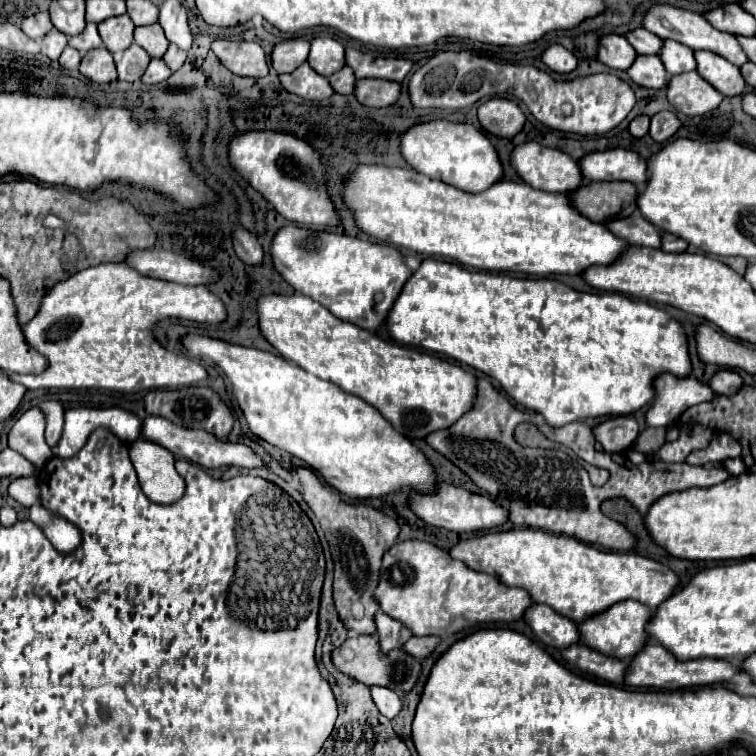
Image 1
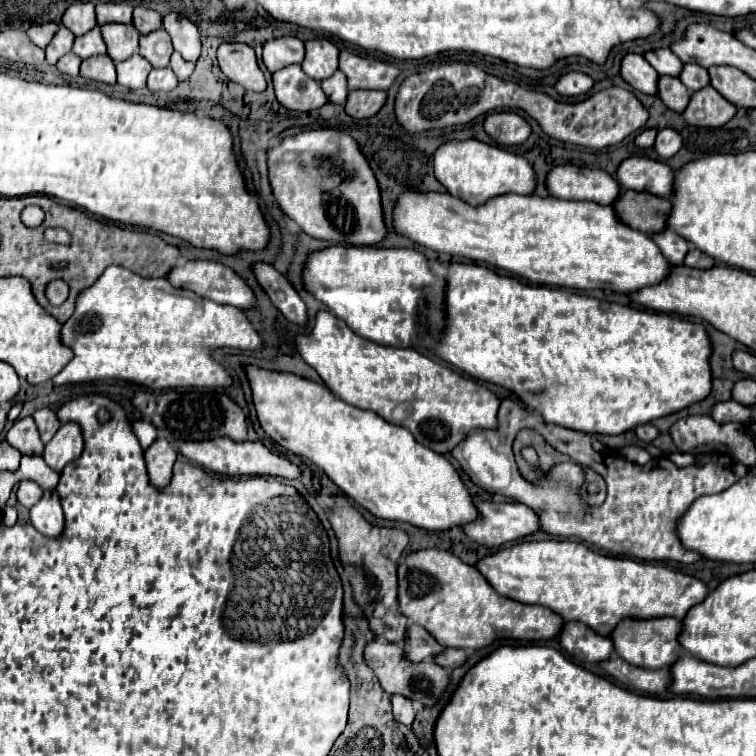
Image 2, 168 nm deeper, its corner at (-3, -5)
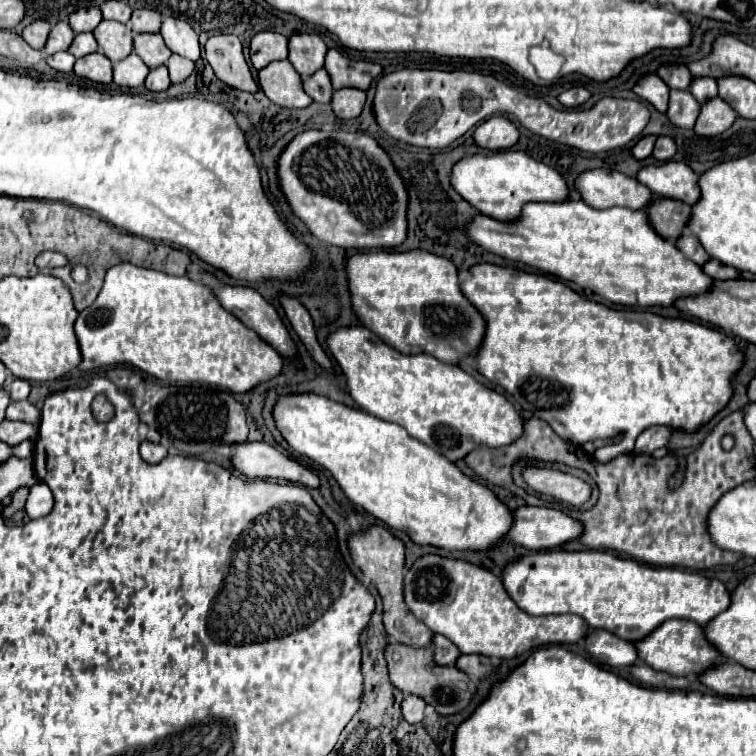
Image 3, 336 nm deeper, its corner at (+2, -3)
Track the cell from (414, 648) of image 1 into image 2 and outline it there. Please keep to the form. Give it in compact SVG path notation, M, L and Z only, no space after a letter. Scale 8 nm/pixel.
M444 648L444 652L440 656L436 656L436 664L440 664L442 668L450 670L450 668L456 668L460 666L462 662L466 660L466 654L464 650L458 650L458 648Z

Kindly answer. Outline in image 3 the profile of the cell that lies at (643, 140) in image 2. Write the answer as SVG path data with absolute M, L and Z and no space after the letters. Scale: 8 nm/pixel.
M643 136L635 146L633 146L633 156L637 160L645 160L647 156L651 156L653 152L653 146L655 146L655 136Z

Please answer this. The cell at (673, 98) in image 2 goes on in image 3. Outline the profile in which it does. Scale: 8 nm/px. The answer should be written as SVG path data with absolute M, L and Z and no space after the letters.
M671 90L669 110L667 110L667 118L671 124L689 130L695 126L699 110L701 110L701 104L691 96L691 92Z

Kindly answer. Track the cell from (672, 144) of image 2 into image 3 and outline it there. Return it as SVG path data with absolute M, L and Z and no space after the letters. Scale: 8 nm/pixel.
M659 136L657 138L657 144L655 144L655 150L653 150L653 156L661 162L667 162L675 156L677 148L675 148L675 142L669 138L669 136Z

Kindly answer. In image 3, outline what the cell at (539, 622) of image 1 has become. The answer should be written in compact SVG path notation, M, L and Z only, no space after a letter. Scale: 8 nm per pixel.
M591 630L587 636L587 652L599 660L601 664L609 664L615 668L627 668L631 662L637 662L637 648L631 642L623 642L611 632Z

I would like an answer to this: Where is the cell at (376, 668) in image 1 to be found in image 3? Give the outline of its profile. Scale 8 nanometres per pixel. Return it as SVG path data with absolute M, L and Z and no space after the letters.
M389 644L385 658L389 664L389 676L391 676L393 686L397 686L403 692L423 698L443 716L459 714L461 710L465 710L477 692L477 686L459 668L439 666L433 660L431 648L411 648L403 644Z

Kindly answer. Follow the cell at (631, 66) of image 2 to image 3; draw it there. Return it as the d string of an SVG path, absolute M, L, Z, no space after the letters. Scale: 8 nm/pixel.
M651 74L651 76L643 78L643 80L633 88L633 92L635 92L639 98L647 100L649 104L653 104L659 112L663 112L663 114L667 112L669 86L667 86L659 76Z

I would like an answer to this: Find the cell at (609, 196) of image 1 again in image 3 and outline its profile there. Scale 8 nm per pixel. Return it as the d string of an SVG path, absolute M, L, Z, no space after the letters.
M655 198L647 210L657 234L671 242L675 242L683 234L687 218L691 218L691 206L669 198Z

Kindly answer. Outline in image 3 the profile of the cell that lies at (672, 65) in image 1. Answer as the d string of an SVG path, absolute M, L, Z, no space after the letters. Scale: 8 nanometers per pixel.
M695 78L689 90L699 104L717 96L717 82L713 78Z

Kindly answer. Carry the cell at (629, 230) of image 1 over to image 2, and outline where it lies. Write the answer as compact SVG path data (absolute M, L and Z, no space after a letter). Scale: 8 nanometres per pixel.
M664 228L664 232L656 232L656 236L650 236L650 238L656 242L660 252L664 252L668 260L672 260L672 264L682 264L688 252L688 242L682 236L678 236L670 228Z

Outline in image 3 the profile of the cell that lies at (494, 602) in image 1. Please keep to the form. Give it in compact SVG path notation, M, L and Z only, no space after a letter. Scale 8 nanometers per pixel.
M427 554L405 574L405 602L409 610L435 634L451 638L461 654L483 654L501 660L513 660L529 650L547 644L585 640L589 634L587 622L575 614L563 616L531 616L523 612L503 588L503 582L493 572L469 564L465 560L441 558Z

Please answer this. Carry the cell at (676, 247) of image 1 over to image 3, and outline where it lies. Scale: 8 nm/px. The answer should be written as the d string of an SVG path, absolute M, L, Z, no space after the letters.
M709 260L703 266L703 270L705 270L705 274L709 274L715 280L737 280L737 278L741 278L739 270L735 270L731 266L725 266L725 264L717 262L717 260Z

